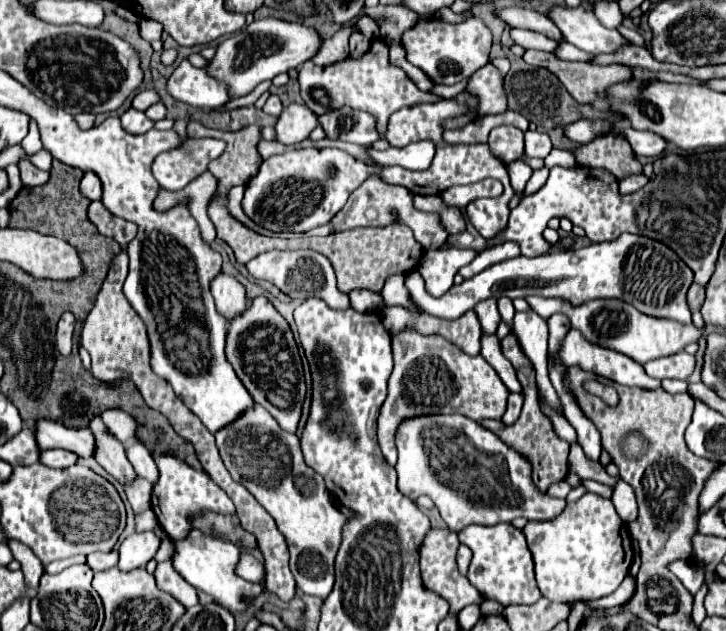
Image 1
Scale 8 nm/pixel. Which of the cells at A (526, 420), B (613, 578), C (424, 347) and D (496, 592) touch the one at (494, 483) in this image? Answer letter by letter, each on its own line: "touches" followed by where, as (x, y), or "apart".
A: touches (519, 453)
B: touches (548, 519)
C: touches (426, 415)
D: touches (483, 524)

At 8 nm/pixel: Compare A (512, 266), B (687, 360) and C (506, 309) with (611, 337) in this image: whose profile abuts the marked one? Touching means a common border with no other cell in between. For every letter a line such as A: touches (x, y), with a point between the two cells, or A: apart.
A: touches (638, 309)
B: touches (663, 356)
C: apart

